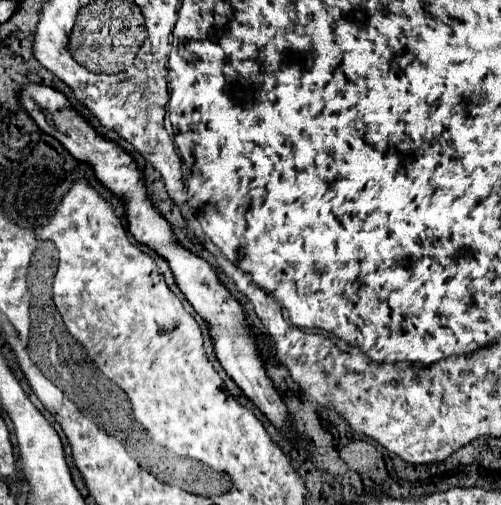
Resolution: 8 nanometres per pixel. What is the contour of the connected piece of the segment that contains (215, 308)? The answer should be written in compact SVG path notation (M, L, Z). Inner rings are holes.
M27 84L21 88L19 102L45 134L51 134L53 138L57 138L77 160L89 162L95 168L97 178L113 194L119 194L125 198L129 232L135 236L137 242L147 244L149 248L153 248L157 254L161 254L169 262L179 290L185 294L185 298L195 308L195 312L199 316L203 316L203 320L209 322L211 338L215 342L215 354L217 354L217 360L223 366L223 370L233 378L233 382L247 394L247 398L253 400L255 406L277 428L289 430L287 428L287 408L281 402L281 396L277 394L277 390L273 388L271 380L265 374L265 366L263 366L263 360L261 360L259 350L255 346L255 340L251 340L251 330L247 330L243 308L239 306L237 300L231 298L227 288L217 280L215 268L211 264L207 264L205 260L197 258L195 254L191 254L189 250L185 250L177 242L177 238L169 230L169 224L165 222L165 218L149 202L147 190L143 186L143 174L137 170L135 160L125 150L121 150L117 144L113 144L101 136L97 138L97 132L71 108L69 100L61 92L45 86L45 84Z

